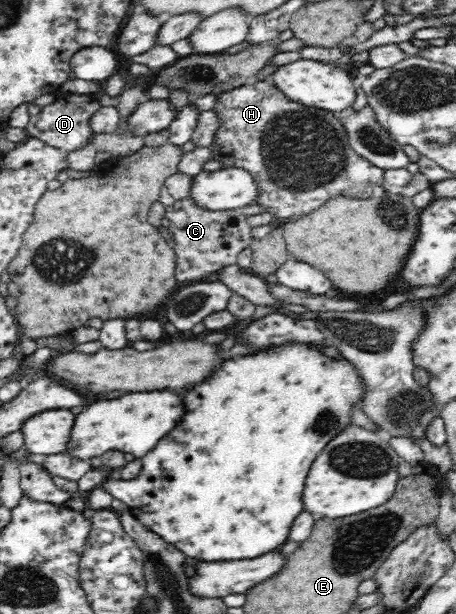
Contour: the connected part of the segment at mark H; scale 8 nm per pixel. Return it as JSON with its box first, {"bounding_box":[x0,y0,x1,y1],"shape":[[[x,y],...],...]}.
{"bounding_box":[210,80,384,225],"shape":[[[250,80],[244,85],[217,94],[211,110],[216,114],[218,127],[214,130],[210,161],[218,162],[220,169],[238,167],[250,174],[258,190],[254,204],[272,215],[276,225],[318,209],[328,197],[368,199],[381,189],[384,170],[370,164],[351,148],[344,126],[332,112],[290,101],[271,80]]]}

